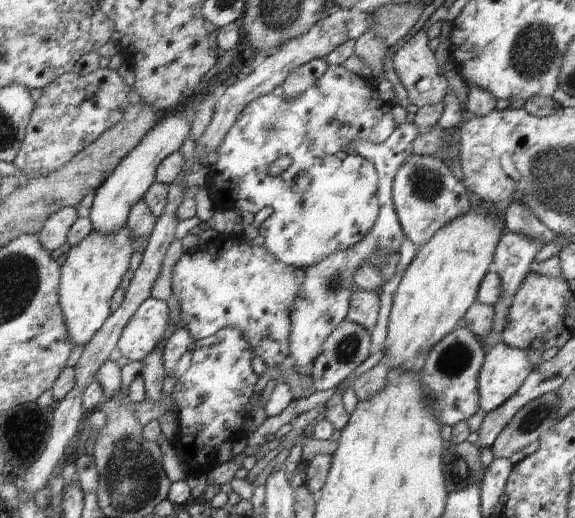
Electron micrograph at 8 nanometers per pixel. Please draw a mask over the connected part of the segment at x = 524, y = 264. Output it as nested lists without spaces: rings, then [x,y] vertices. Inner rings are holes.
[[[515,232],[501,234],[501,242],[499,242],[499,248],[495,254],[495,262],[497,262],[495,274],[499,274],[499,280],[501,280],[501,296],[499,296],[499,302],[493,306],[495,324],[493,324],[491,336],[487,340],[483,340],[485,350],[493,348],[499,342],[499,334],[505,324],[507,308],[509,308],[521,280],[529,274],[529,264],[535,260],[535,256],[541,248],[543,246],[529,236],[521,236]]]

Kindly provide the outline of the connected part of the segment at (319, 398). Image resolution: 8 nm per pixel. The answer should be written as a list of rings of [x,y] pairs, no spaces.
[[[345,382],[345,388],[337,386],[337,388],[331,388],[331,390],[315,390],[315,394],[311,394],[309,398],[295,400],[293,406],[287,406],[281,414],[267,416],[267,420],[265,420],[261,426],[257,426],[255,432],[251,432],[249,436],[245,436],[247,446],[245,446],[245,450],[243,450],[239,456],[235,456],[235,458],[229,460],[227,464],[217,464],[217,466],[207,474],[207,484],[209,484],[209,486],[215,486],[215,488],[219,488],[219,486],[223,486],[223,484],[231,484],[231,480],[235,480],[235,474],[243,468],[243,458],[255,456],[261,446],[269,444],[269,442],[267,442],[267,436],[269,436],[269,434],[275,434],[281,426],[285,426],[289,420],[295,420],[295,418],[301,416],[303,412],[309,412],[311,408],[315,408],[315,406],[319,406],[319,404],[325,406],[339,390],[345,392],[349,386],[351,386],[351,384]]]

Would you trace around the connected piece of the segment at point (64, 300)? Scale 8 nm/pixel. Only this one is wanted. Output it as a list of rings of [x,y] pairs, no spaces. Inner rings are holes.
[[[123,226],[117,232],[103,234],[99,230],[93,230],[91,236],[87,236],[79,246],[71,248],[67,252],[67,262],[63,268],[63,280],[61,280],[61,304],[67,318],[67,326],[71,330],[71,340],[75,344],[85,346],[95,338],[99,330],[107,324],[107,320],[113,316],[111,302],[115,300],[115,294],[123,286],[123,278],[127,278],[131,256],[135,254],[135,232],[131,226]]]

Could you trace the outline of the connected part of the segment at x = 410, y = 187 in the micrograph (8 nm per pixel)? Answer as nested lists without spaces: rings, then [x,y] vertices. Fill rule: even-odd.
[[[413,156],[403,162],[403,168],[395,178],[393,200],[395,208],[399,210],[397,214],[405,236],[419,248],[425,246],[445,224],[473,210],[467,194],[467,184],[461,182],[461,174],[453,174],[447,162],[435,162],[427,156]]]

